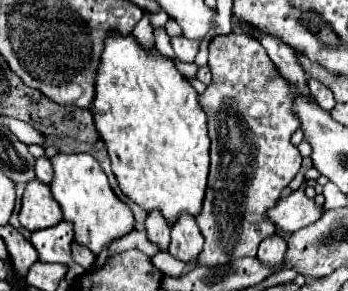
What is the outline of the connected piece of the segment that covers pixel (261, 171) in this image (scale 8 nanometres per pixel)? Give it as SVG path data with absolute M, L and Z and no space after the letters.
M244 33L216 37L210 43L208 67L212 83L198 101L208 115L212 163L204 205L196 217L206 239L198 263L224 265L232 259L254 257L260 241L276 233L266 211L276 205L282 189L300 169L302 155L290 141L300 119L266 49Z

